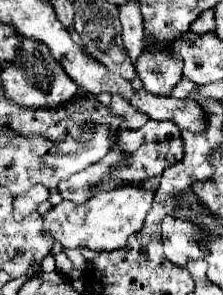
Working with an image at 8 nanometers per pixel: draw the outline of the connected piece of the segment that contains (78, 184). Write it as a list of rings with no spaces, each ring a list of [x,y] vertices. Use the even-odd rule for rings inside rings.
[[[149,120],[145,126],[135,130],[125,130],[119,134],[119,142],[113,146],[113,150],[97,164],[91,164],[79,174],[73,174],[69,180],[59,182],[57,190],[61,198],[71,202],[87,202],[93,194],[89,192],[93,186],[101,184],[103,180],[119,180],[119,182],[141,182],[155,176],[161,176],[165,168],[179,162],[183,158],[183,138],[181,130],[171,122],[157,122]]]

